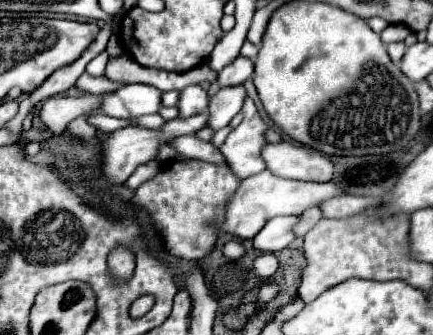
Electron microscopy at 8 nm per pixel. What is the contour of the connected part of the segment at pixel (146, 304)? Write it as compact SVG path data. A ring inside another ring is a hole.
M143 295L143 297L133 301L133 305L129 307L129 315L131 317L141 317L141 315L145 315L153 307L153 303L155 303L153 295Z

